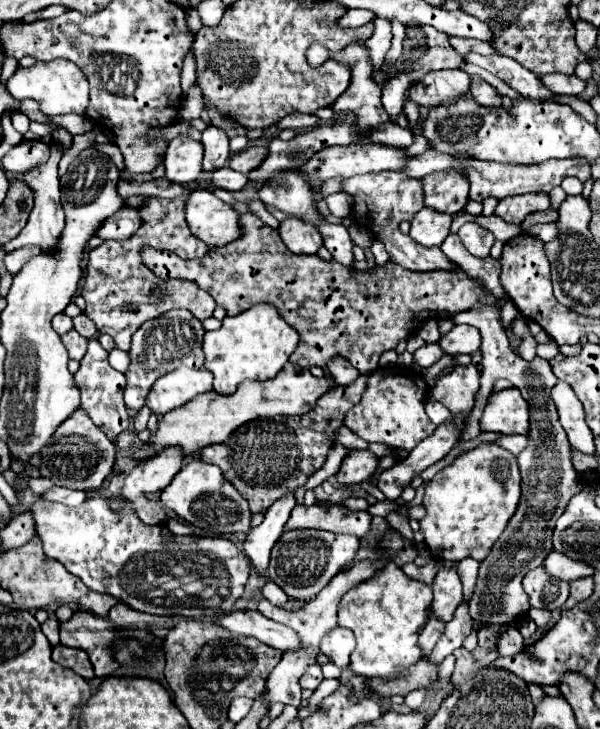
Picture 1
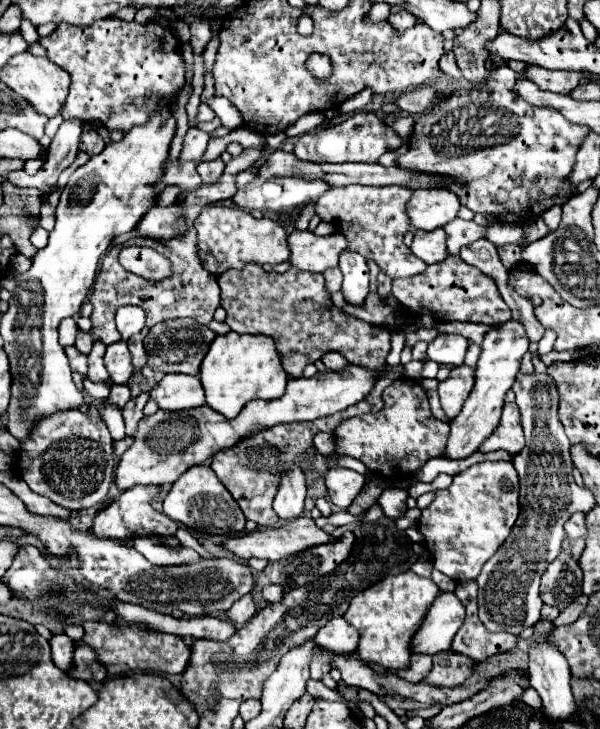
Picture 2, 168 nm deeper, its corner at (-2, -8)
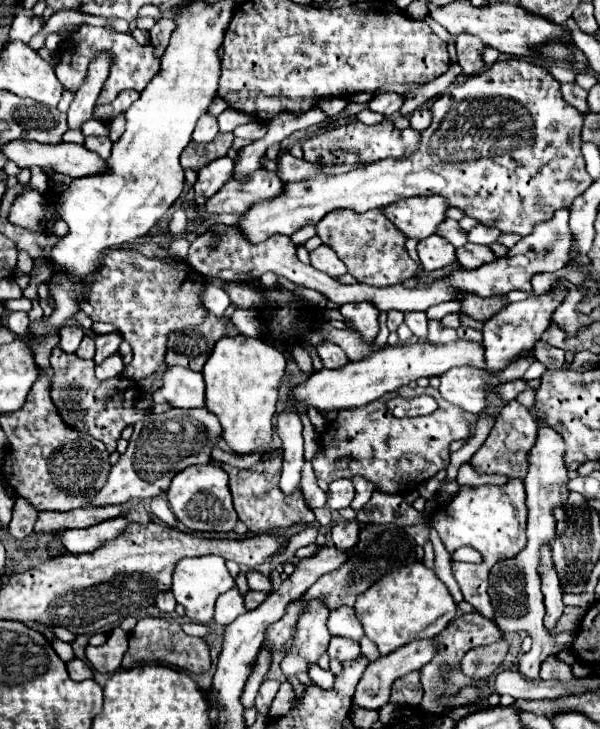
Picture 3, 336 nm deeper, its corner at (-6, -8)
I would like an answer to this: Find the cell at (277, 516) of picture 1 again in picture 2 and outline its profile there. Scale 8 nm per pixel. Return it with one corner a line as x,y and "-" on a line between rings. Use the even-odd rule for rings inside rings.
293,466
285,478
281,478
279,492
275,496
275,512
279,520
295,520
301,516
303,506
305,506
305,492
307,492
307,482
305,482
305,472
297,466

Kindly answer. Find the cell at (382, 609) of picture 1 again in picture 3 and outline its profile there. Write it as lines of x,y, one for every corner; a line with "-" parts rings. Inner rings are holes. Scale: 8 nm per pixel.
415,562
381,576
371,588
359,594
355,612
365,634
377,644
381,656
387,656
411,640
437,636
457,616
457,604
433,570
423,562

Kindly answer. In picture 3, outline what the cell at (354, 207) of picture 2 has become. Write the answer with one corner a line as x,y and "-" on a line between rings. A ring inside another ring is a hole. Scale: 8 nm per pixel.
335,210
327,214
317,226
317,236
325,246
333,248
337,256
345,262
351,276
363,284
371,286
393,286
411,278
417,272
417,262
413,262
405,250
405,236
385,218
383,210
369,210
363,214
351,210

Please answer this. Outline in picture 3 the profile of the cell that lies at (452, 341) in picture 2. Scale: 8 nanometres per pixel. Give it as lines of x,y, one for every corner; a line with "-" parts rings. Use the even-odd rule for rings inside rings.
429,320
429,342
435,344
447,344
457,338
457,332
453,328
441,326
439,320

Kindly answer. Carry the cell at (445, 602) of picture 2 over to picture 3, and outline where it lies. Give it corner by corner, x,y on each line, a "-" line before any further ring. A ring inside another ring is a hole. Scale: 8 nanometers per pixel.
427,638
427,640
415,640
403,648
397,648
395,652
391,652
391,656
381,656
377,660
373,660
365,674
361,676
359,684
357,684
357,690
355,690
355,696
353,696
353,702
355,706
359,708
367,708
367,710
381,710
387,702
389,702
389,696
391,696
391,684
399,678
399,676
405,676
407,672
413,672
413,670
421,670
423,664
427,664
433,656
435,656
437,648
435,648
435,642
433,638

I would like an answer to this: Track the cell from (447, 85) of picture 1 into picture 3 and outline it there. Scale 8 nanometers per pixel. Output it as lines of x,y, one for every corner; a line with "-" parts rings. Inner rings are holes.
379,92
379,94
367,104
367,108
373,110
373,112
381,112
385,118
391,118
391,114
399,112
401,104
403,104
403,98
401,98
399,94
395,94
395,92

